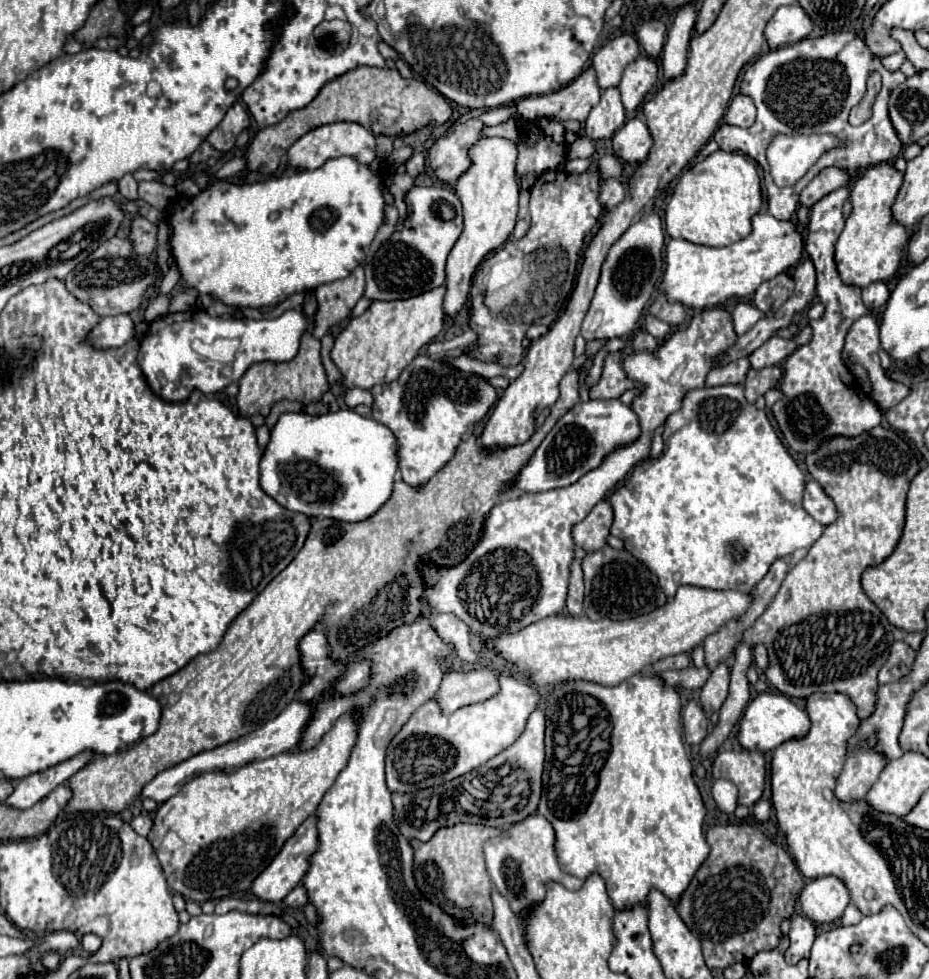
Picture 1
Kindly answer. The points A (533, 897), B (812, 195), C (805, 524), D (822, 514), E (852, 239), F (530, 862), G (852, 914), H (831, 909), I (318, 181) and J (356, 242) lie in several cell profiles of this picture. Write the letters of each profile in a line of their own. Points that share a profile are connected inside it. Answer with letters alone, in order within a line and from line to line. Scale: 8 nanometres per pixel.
A F
B
C
D
E
G
H
I J

